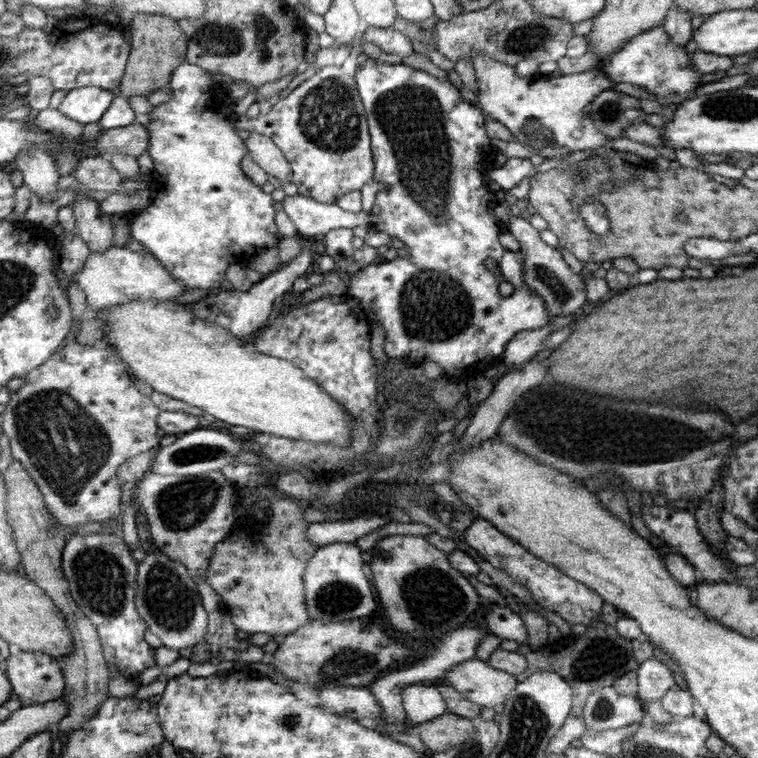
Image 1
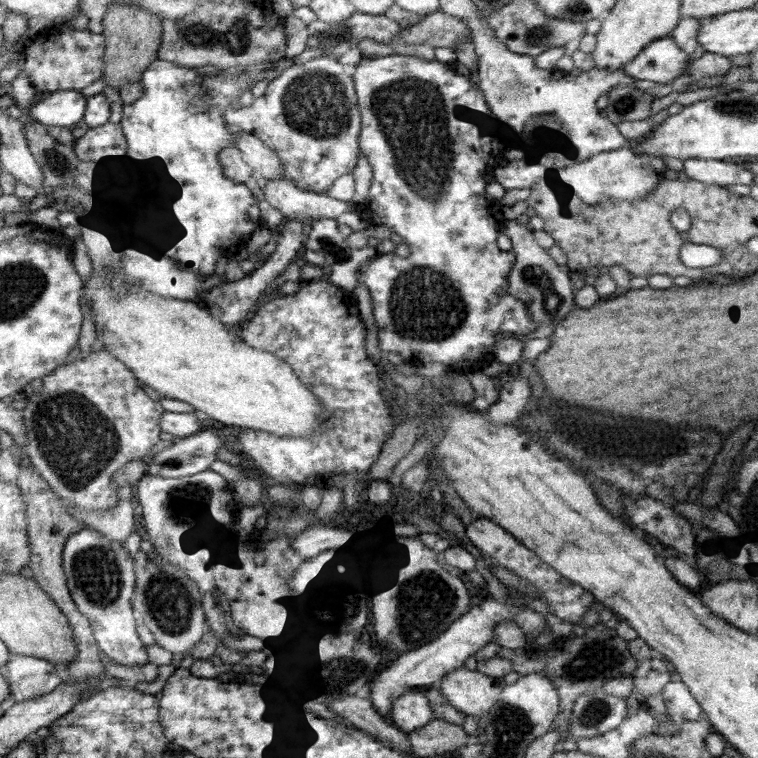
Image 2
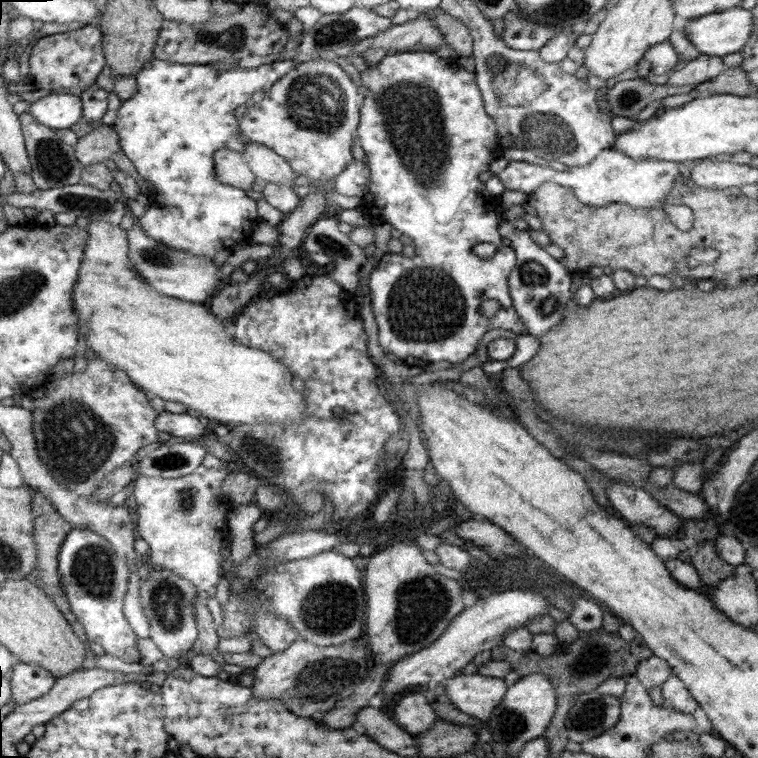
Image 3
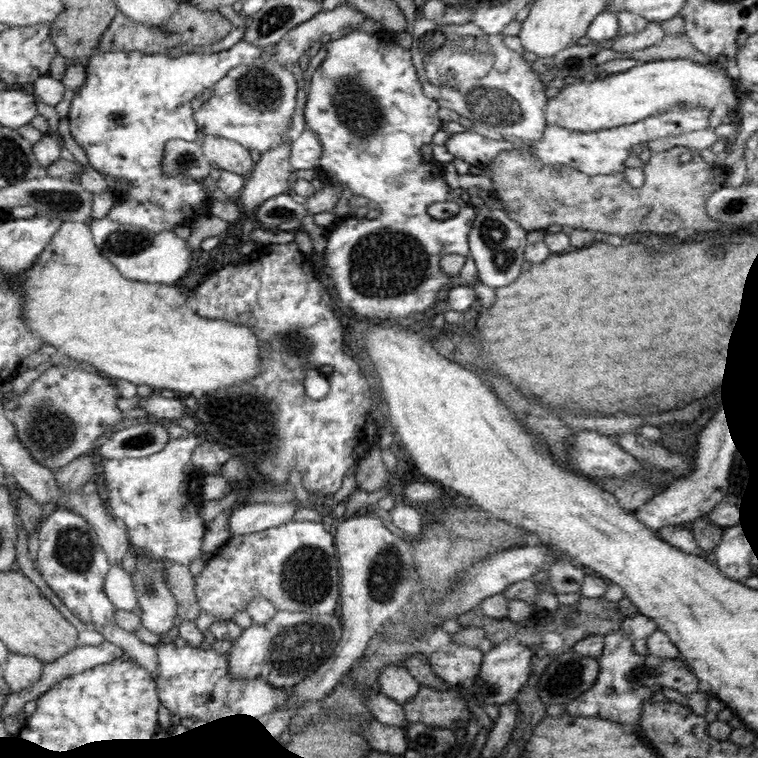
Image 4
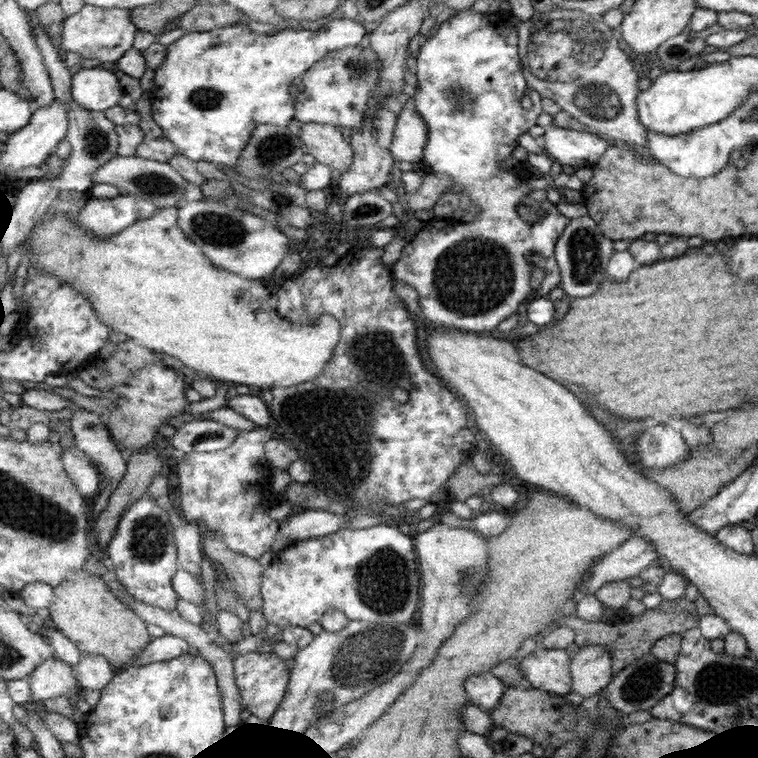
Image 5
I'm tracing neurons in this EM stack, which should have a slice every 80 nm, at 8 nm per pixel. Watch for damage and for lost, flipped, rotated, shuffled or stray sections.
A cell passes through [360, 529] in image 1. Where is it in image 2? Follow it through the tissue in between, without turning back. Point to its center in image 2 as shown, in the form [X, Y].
[310, 544]

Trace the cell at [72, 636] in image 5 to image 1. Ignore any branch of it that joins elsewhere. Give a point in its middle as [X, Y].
[15, 608]

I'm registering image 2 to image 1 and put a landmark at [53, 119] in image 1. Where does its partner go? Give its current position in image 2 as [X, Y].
[36, 122]

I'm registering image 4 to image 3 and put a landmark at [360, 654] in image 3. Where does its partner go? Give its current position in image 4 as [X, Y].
[338, 619]

